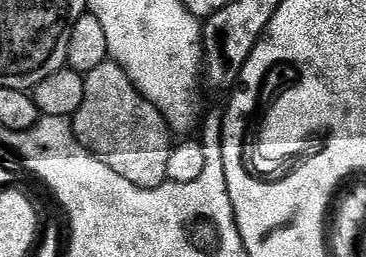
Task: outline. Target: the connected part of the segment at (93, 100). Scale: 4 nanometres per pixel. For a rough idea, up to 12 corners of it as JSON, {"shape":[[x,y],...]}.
{"shape":[[114,60],[85,76],[77,140],[137,188],[174,140]]}

